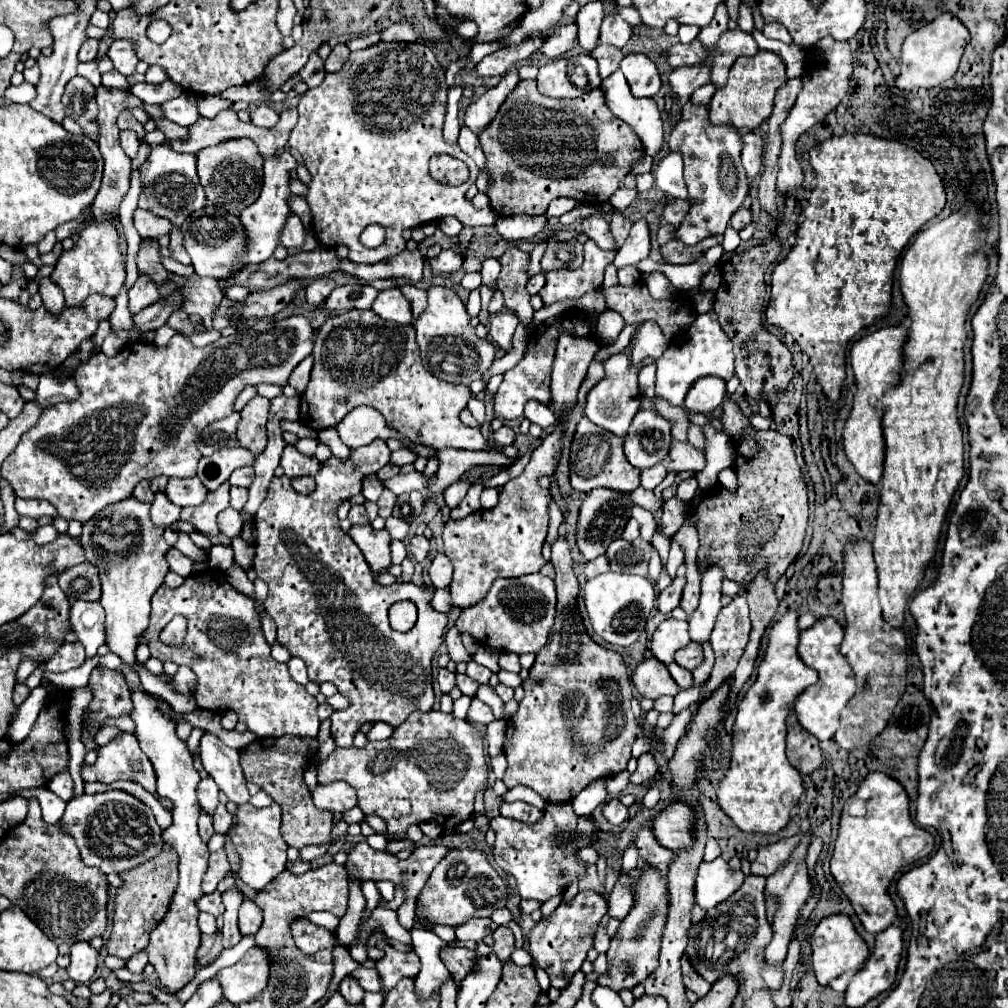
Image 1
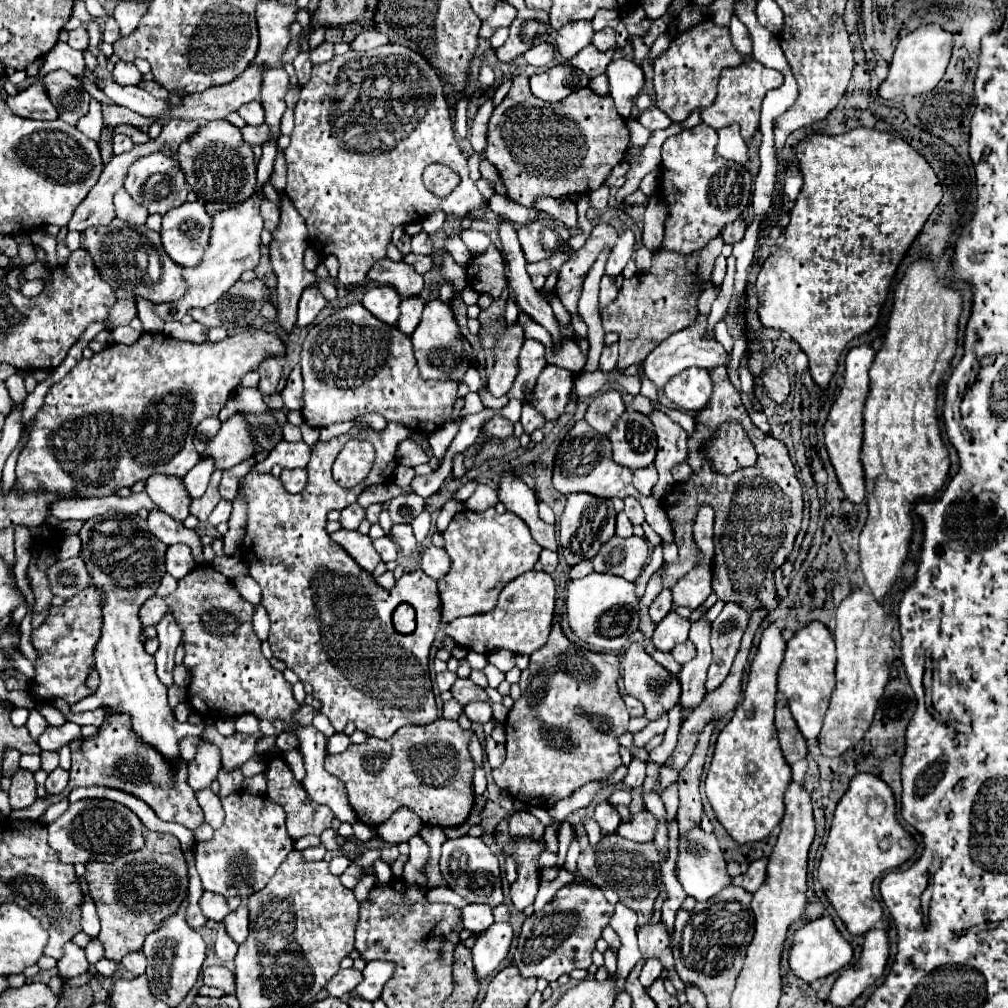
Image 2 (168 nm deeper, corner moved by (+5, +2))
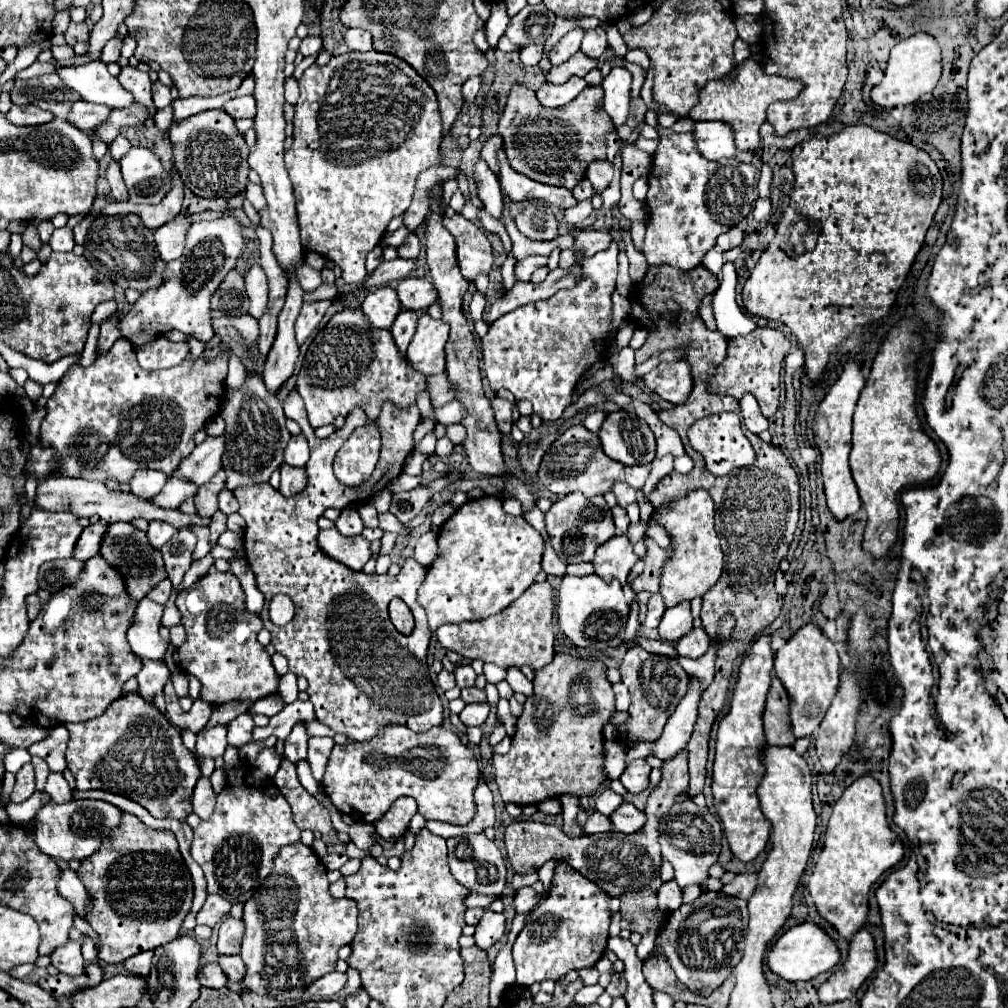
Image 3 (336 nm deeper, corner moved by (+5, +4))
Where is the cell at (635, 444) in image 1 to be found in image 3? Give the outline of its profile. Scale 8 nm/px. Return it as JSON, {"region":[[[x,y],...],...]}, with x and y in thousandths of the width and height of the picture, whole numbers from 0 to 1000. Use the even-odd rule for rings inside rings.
{"region":[[[623,407],[605,409],[593,433],[599,450],[619,462],[645,460],[651,452],[651,437],[643,421]]]}

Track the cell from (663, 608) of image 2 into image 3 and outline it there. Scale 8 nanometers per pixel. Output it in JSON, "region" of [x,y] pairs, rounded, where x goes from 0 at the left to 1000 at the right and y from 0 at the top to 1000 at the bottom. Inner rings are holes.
{"region":[[[647,589],[645,595],[643,595],[643,609],[641,609],[639,621],[641,621],[641,623],[653,623],[659,605],[661,605],[661,601],[659,601],[657,591],[655,591],[655,589]]]}

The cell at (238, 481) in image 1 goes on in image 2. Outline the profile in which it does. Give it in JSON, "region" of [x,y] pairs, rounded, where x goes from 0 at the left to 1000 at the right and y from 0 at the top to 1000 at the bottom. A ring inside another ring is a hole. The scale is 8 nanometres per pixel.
{"region":[[[248,454],[248,456],[244,456],[244,458],[234,460],[232,464],[220,468],[220,478],[218,478],[218,490],[220,490],[220,494],[232,496],[232,492],[234,492],[234,488],[236,488],[236,480],[242,476],[242,472],[248,468],[248,464],[250,464],[252,460],[254,460],[254,458]]]}

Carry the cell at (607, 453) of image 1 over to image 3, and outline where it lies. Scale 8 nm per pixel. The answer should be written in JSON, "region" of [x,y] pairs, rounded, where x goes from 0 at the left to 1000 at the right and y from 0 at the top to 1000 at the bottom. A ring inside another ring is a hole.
{"region":[[[573,421],[563,425],[538,452],[538,458],[534,464],[534,476],[552,492],[577,488],[579,492],[587,494],[593,490],[601,490],[609,478],[617,478],[619,462],[603,454],[595,444],[593,433]]]}

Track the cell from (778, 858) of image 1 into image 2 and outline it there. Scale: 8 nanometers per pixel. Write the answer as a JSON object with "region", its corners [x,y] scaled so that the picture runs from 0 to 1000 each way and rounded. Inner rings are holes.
{"region":[[[754,851],[744,857],[742,865],[738,867],[738,875],[736,875],[736,879],[742,885],[750,885],[756,879],[756,875],[760,871],[760,857],[762,857],[762,851]]]}

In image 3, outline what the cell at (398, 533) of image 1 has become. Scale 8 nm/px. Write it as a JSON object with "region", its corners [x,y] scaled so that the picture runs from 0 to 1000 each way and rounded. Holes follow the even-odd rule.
{"region":[[[381,484],[375,492],[371,492],[371,502],[373,502],[373,506],[375,508],[385,508],[385,502],[387,502],[387,494],[389,494],[389,490],[387,490],[387,486],[385,484]]]}

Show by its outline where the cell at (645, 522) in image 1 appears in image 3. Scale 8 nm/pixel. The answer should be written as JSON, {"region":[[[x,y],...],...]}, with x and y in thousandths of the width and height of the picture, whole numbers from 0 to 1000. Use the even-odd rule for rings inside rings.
{"region":[[[613,478],[613,480],[609,480],[609,482],[607,482],[607,488],[609,488],[609,492],[611,492],[611,496],[613,496],[615,502],[623,502],[623,500],[631,498],[631,494],[633,494],[631,486],[625,484],[621,478]]]}

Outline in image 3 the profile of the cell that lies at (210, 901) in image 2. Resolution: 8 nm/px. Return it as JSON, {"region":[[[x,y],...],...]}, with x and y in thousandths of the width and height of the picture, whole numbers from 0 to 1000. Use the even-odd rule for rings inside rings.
{"region":[[[206,889],[200,903],[194,909],[194,915],[212,921],[216,915],[220,915],[226,909],[228,901],[230,897],[226,893],[220,893],[220,889]]]}

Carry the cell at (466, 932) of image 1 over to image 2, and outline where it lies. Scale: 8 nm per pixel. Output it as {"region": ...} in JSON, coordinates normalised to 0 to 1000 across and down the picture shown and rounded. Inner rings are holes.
{"region":[[[464,897],[458,901],[456,915],[462,923],[466,923],[468,927],[474,927],[474,925],[478,925],[490,917],[488,901],[482,897]]]}

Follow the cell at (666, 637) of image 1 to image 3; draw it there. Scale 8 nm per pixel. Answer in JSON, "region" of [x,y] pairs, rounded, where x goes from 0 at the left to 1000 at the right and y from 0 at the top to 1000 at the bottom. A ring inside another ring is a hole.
{"region":[[[675,597],[669,603],[663,603],[653,621],[655,633],[661,637],[673,637],[687,625],[687,607],[685,597]]]}

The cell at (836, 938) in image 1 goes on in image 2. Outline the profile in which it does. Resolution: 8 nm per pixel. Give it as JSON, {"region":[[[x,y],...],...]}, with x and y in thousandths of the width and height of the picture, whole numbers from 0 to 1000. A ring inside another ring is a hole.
{"region":[[[823,909],[810,911],[790,923],[788,927],[788,938],[784,944],[784,960],[790,968],[794,968],[800,974],[808,974],[812,970],[819,970],[827,966],[829,962],[837,960],[845,952],[845,938],[837,933],[837,929],[827,919],[827,913]]]}

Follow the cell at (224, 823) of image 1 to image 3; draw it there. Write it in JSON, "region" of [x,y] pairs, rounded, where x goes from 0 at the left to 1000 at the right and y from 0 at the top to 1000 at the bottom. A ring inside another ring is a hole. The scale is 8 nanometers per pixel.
{"region":[[[198,772],[194,782],[192,782],[192,790],[190,790],[190,800],[192,800],[192,806],[204,813],[210,810],[212,806],[212,798],[214,798],[214,788],[208,780],[208,774],[206,772]]]}

